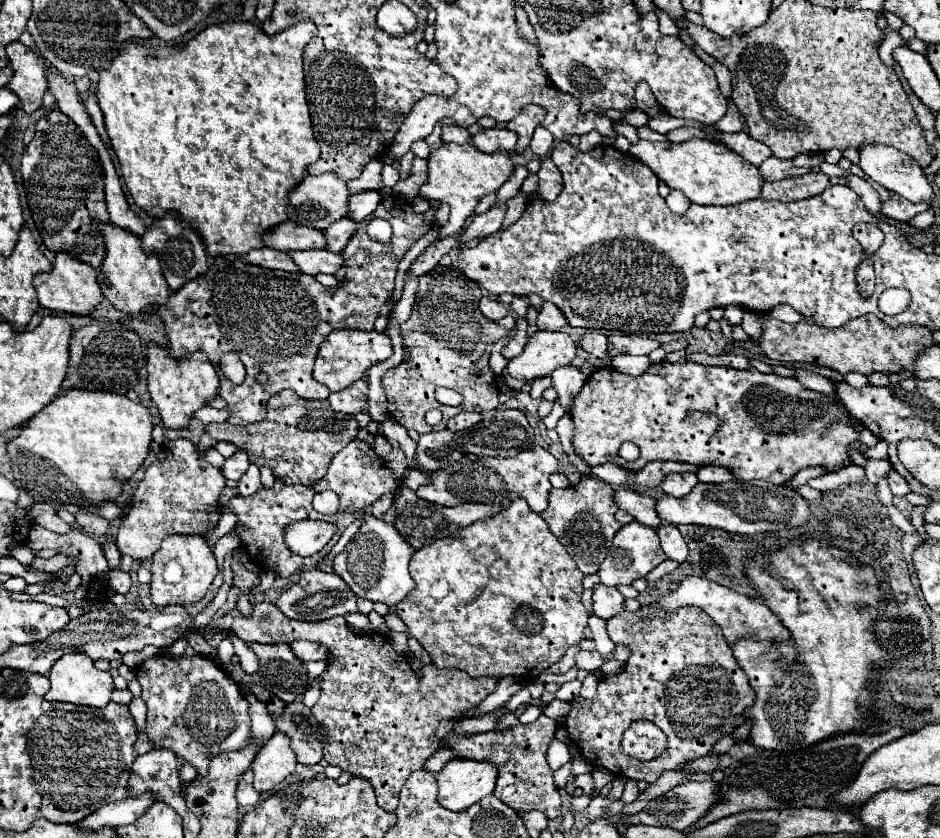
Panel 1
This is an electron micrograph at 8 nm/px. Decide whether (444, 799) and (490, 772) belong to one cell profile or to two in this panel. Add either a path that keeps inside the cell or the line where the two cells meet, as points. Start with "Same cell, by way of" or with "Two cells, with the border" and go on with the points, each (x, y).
Same cell, by way of (486, 779)

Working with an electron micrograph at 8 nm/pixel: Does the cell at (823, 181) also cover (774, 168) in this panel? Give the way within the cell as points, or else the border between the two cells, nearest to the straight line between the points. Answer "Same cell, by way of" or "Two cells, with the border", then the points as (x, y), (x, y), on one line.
Two cells, with the border (764, 182), (774, 182), (784, 179), (791, 179), (793, 176), (804, 175), (806, 173), (809, 173), (810, 171)

